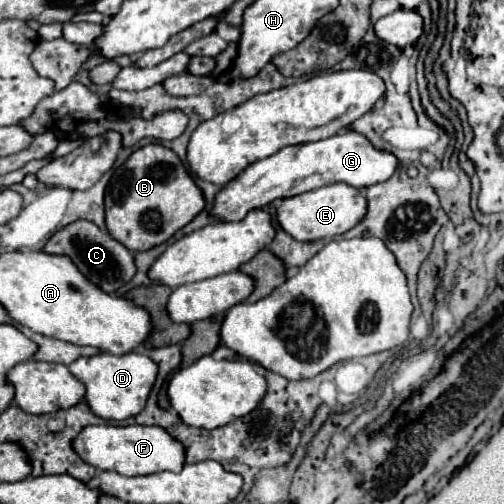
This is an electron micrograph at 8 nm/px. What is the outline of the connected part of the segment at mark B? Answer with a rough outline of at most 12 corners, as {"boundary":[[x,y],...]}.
{"boundary":[[136,149],[106,187],[106,229],[132,253],[202,209],[178,155]]}

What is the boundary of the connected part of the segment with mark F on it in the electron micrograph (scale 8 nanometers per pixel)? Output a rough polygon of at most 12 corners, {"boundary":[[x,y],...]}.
{"boundary":[[90,425],[80,459],[120,475],[182,469],[162,427]]}

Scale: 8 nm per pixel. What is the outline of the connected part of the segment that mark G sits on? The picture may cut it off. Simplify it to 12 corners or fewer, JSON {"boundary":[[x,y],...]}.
{"boundary":[[344,129],[248,165],[208,213],[252,209],[330,183],[356,189],[394,175],[398,159]]}

